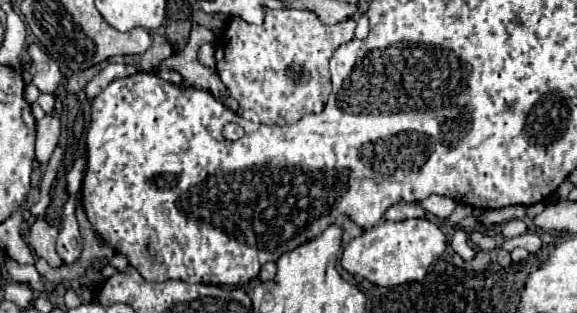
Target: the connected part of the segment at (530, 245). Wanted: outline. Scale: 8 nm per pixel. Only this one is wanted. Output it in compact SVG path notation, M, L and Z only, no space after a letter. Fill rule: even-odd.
M523 234L523 236L517 236L517 238L511 238L511 240L505 240L503 242L503 248L505 250L513 250L515 246L521 246L529 252L537 252L541 248L541 240L535 236L535 234Z

